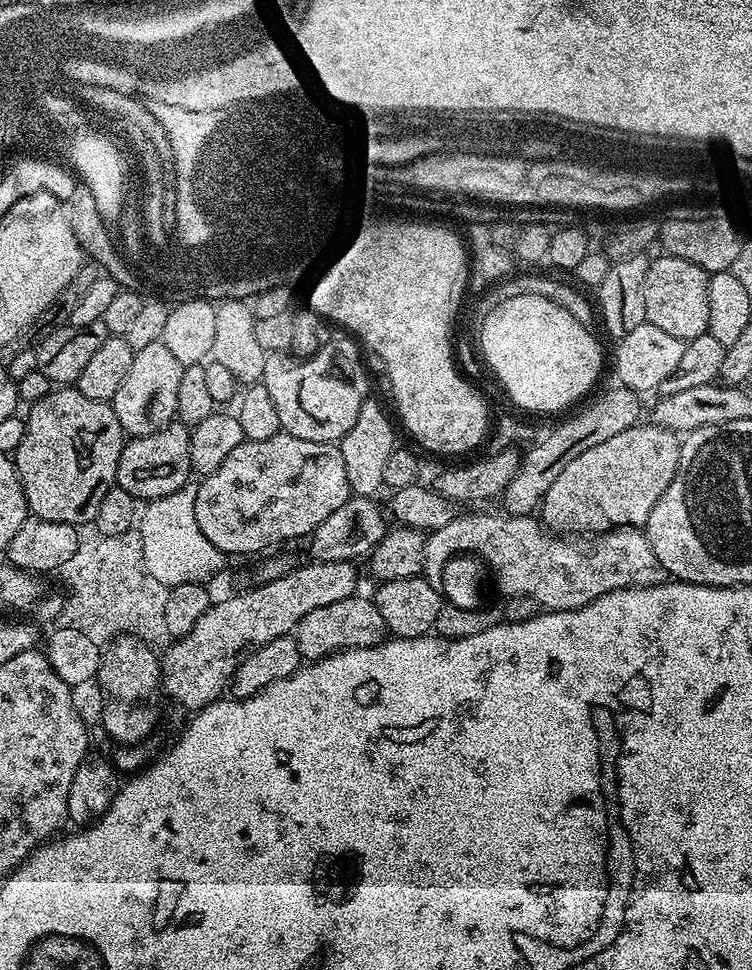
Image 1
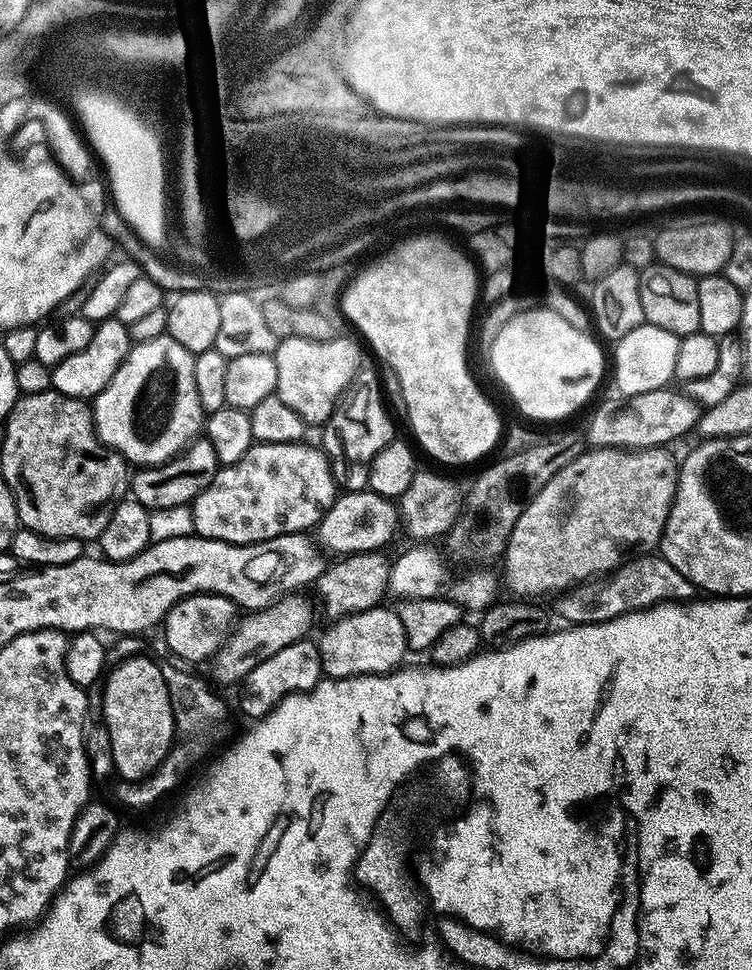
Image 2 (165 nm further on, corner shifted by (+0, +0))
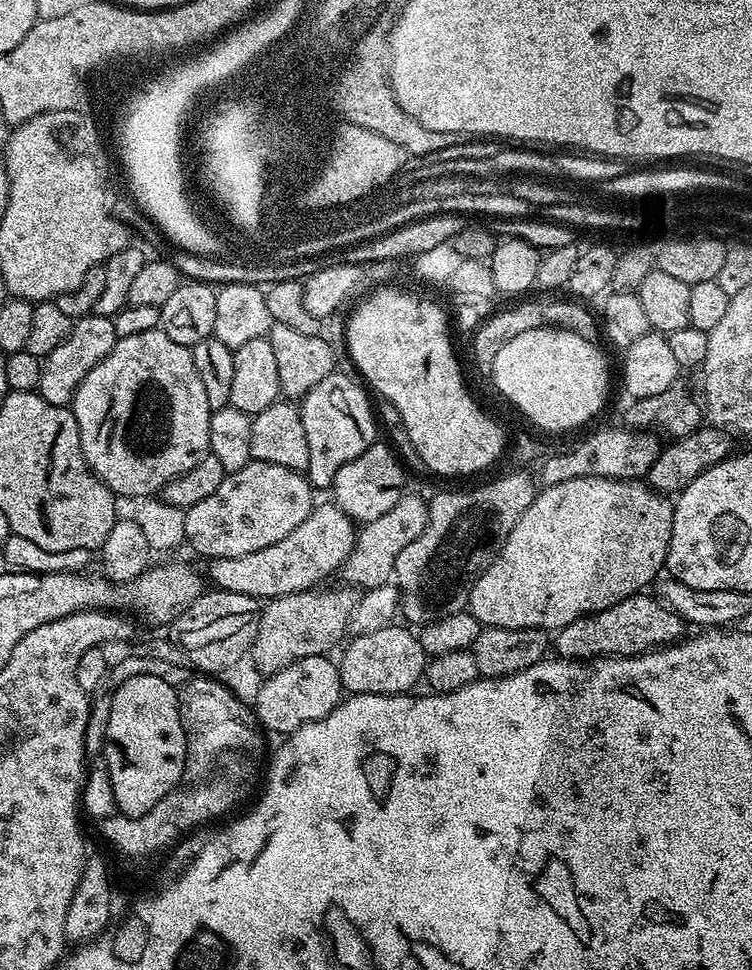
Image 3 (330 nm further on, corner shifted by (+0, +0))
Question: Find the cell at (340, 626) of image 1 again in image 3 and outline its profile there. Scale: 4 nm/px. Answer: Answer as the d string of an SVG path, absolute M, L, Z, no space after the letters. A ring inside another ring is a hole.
M387 626L373 633L353 635L347 641L348 649L338 656L340 687L345 693L357 696L398 696L411 693L412 687L421 683L426 657L419 635L408 626L394 627Z

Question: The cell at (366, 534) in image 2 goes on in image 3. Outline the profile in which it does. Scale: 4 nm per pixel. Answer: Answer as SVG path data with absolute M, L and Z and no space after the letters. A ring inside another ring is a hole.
M317 503L306 522L294 526L286 538L274 542L274 546L262 546L254 554L242 554L238 558L209 559L207 579L213 589L234 594L246 594L255 600L267 602L277 596L289 596L317 587L319 580L339 573L346 562L358 535L357 525L335 503Z

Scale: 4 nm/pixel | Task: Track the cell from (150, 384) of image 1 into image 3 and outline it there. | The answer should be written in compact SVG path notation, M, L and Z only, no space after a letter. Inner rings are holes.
M160 328L146 330L142 334L130 334L129 336L119 337L114 350L110 350L110 354L106 359L98 362L98 366L94 366L94 370L90 370L90 374L86 374L86 378L78 386L76 395L72 398L70 407L78 422L84 461L88 464L90 471L117 497L155 497L157 493L164 489L166 482L172 480L173 476L180 476L186 470L198 466L200 459L209 455L208 435L210 434L210 418L214 409L206 402L206 389L202 387L202 382L198 379L198 370L194 370L194 358L192 357L191 347L174 342L174 338L170 338Z

